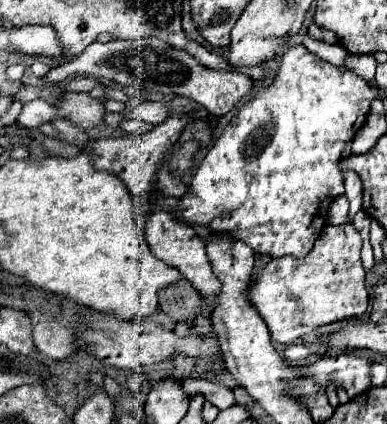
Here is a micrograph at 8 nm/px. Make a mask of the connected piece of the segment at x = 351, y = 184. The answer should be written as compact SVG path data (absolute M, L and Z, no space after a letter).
M343 169L343 177L345 177L345 193L348 198L349 217L352 220L357 211L361 211L361 179L353 169Z

